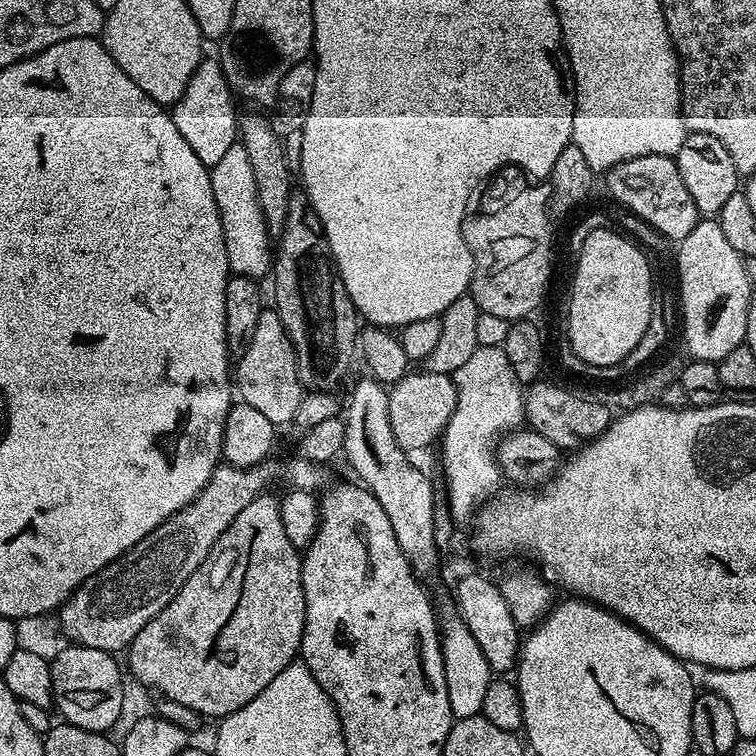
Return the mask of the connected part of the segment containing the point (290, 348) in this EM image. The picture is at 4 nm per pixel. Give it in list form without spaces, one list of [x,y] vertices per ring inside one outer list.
[[[263,310],[258,315],[254,338],[246,347],[244,356],[234,364],[234,388],[241,401],[254,406],[274,425],[291,425],[295,421],[302,399],[302,385],[296,365],[296,351],[279,312]]]

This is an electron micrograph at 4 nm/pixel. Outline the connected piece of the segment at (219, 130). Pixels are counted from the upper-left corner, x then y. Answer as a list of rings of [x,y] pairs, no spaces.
[[[204,58],[189,78],[180,99],[170,108],[178,134],[190,142],[190,150],[206,165],[216,164],[238,140],[238,113],[234,105],[232,89],[228,87],[219,59]]]

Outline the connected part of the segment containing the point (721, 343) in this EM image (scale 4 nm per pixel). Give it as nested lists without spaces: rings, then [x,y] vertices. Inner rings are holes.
[[[716,218],[701,219],[700,223],[694,226],[694,230],[690,230],[690,234],[686,234],[686,238],[679,241],[678,248],[680,248],[680,253],[676,256],[676,264],[680,267],[680,304],[684,307],[684,340],[688,343],[688,348],[692,351],[691,355],[695,359],[719,362],[722,358],[726,358],[726,354],[730,354],[730,350],[745,343],[748,307],[750,298],[754,295],[754,286],[748,281],[748,275],[744,269],[744,257],[734,250],[734,246],[730,246],[730,242],[726,242],[726,234],[722,234],[722,226],[719,219]]]

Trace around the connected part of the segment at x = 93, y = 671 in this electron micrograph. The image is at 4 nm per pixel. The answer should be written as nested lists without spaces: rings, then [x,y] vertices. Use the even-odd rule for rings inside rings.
[[[69,643],[69,648],[64,648],[56,657],[51,657],[50,667],[52,670],[52,691],[51,699],[54,701],[54,708],[61,712],[67,723],[87,732],[107,733],[118,721],[119,710],[122,707],[123,688],[125,681],[120,680],[120,668],[116,665],[117,657],[110,652],[94,650],[85,644]]]

